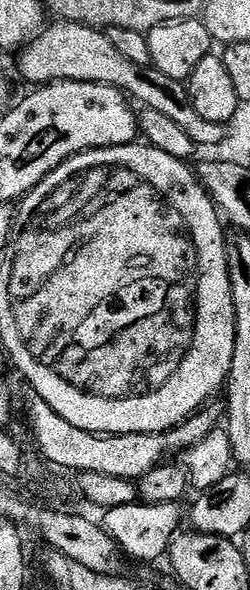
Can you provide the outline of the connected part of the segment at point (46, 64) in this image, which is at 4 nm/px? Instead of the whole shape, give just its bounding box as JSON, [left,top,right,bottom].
[17,22,227,145]

